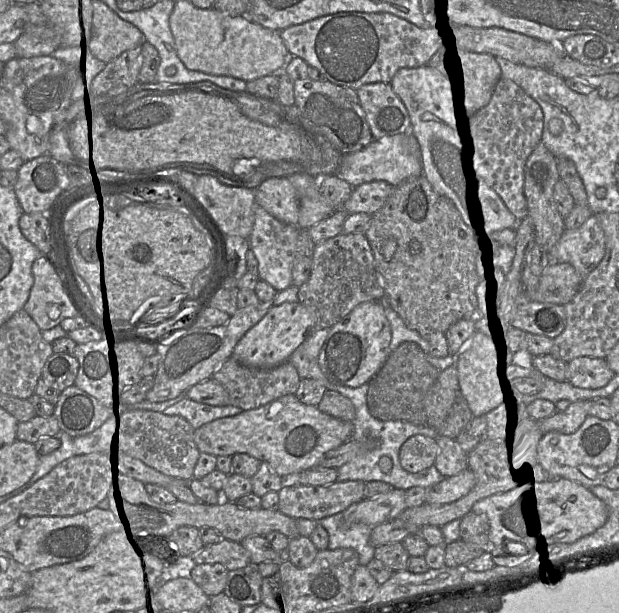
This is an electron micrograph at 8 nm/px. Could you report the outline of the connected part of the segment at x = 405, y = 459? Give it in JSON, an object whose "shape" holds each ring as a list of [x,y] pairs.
{"shape":[[[416,434],[409,437],[400,447],[399,462],[407,472],[416,473],[434,465],[436,455],[436,440]]]}

